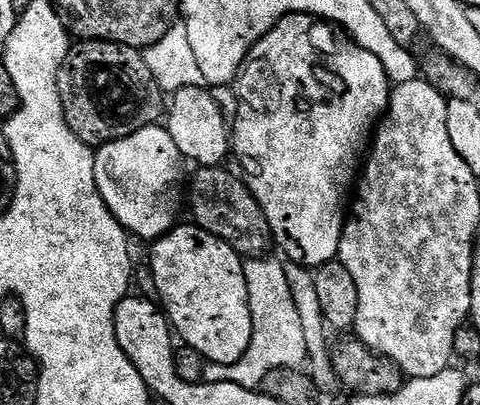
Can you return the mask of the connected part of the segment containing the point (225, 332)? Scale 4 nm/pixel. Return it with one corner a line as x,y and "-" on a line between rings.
186,223
150,245
151,276
159,291
158,299
174,335
178,339
180,336
186,347
197,350
204,361
212,364
236,364
249,350
253,334
244,257
198,224

